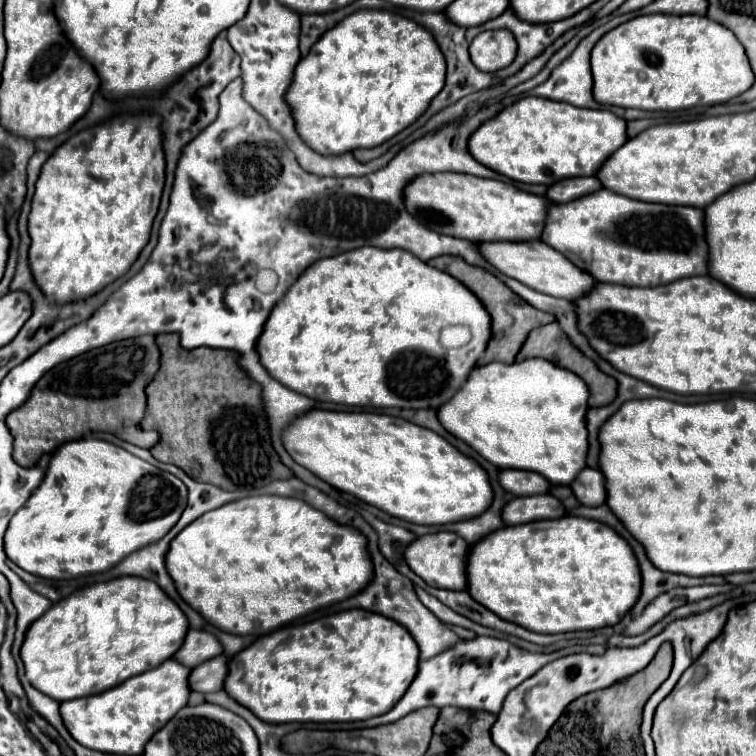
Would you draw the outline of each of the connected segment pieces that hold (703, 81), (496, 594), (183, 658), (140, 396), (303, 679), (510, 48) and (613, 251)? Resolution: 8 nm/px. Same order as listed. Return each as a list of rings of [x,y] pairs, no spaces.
[[[644,15],[608,31],[592,51],[594,99],[602,105],[644,111],[680,111],[696,105],[726,103],[754,85],[754,73],[742,43],[720,23],[698,15]]]
[[[566,515],[562,519],[546,519],[546,521],[536,521],[536,523],[526,523],[526,525],[516,525],[516,527],[506,527],[504,531],[496,531],[496,535],[488,535],[484,543],[476,543],[472,547],[472,555],[468,555],[468,591],[470,595],[478,601],[484,603],[490,611],[496,611],[502,619],[508,619],[524,629],[536,631],[536,633],[568,633],[568,631],[592,631],[592,629],[602,629],[616,625],[636,603],[640,597],[640,567],[636,567],[636,557],[632,555],[632,549],[628,543],[608,525],[576,515]]]
[[[190,629],[184,645],[180,647],[180,651],[174,657],[176,657],[176,661],[186,663],[186,667],[194,669],[196,665],[200,665],[220,653],[222,653],[222,645],[212,633],[208,633],[204,629]]]
[[[154,335],[116,341],[56,365],[36,383],[30,399],[6,417],[14,435],[14,461],[32,467],[44,453],[52,453],[62,443],[76,441],[90,431],[108,431],[132,445],[154,447],[160,433],[140,429],[140,421],[146,413],[146,385],[158,369],[160,349]]]
[[[348,609],[304,625],[288,625],[258,637],[250,647],[232,657],[224,689],[266,723],[342,723],[364,721],[388,713],[408,691],[416,673],[418,647],[400,623],[364,609]]]
[[[484,31],[470,43],[470,57],[478,71],[494,73],[516,57],[516,41],[508,31]]]
[[[600,189],[596,195],[586,195],[584,199],[576,199],[572,203],[564,205],[552,205],[552,215],[548,215],[548,231],[544,231],[544,243],[566,255],[574,265],[582,267],[584,271],[590,271],[596,279],[602,283],[616,283],[616,285],[626,285],[626,287],[658,287],[672,283],[676,279],[684,279],[688,275],[708,275],[708,243],[706,243],[706,225],[704,225],[704,211],[698,207],[680,207],[680,205],[662,205],[662,203],[646,203],[638,199],[630,199],[626,195],[614,193],[610,189]]]

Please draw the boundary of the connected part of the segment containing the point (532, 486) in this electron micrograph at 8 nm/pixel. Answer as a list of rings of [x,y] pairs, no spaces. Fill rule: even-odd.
[[[502,469],[500,471],[500,485],[512,495],[542,495],[542,493],[550,493],[550,483],[542,475],[536,475],[534,471]]]

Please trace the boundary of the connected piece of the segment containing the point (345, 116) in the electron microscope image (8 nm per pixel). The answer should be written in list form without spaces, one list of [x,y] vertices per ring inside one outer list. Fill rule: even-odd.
[[[360,9],[328,29],[310,53],[298,61],[284,101],[292,111],[298,135],[310,149],[320,151],[320,155],[344,155],[344,151],[378,147],[412,125],[442,91],[444,75],[444,55],[424,27],[390,11]]]

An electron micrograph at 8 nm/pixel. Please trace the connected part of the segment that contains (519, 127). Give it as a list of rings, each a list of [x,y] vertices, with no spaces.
[[[524,97],[516,101],[514,105],[500,111],[494,119],[488,123],[482,123],[468,141],[468,149],[472,151],[472,157],[476,161],[482,161],[492,171],[498,171],[506,175],[508,179],[520,181],[520,183],[544,183],[554,185],[556,181],[570,179],[570,177],[582,177],[582,175],[596,175],[598,169],[604,165],[604,161],[618,151],[626,137],[626,121],[616,117],[610,111],[604,109],[580,109],[572,107],[560,101],[550,101],[542,97]]]

